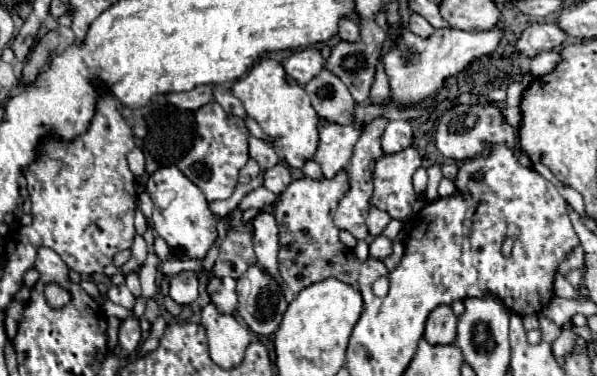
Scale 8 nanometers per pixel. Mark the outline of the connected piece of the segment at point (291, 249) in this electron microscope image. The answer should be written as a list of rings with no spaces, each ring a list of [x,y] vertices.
[[[339,172],[333,180],[323,180],[323,182],[315,182],[311,178],[301,178],[301,180],[293,180],[287,190],[277,198],[275,204],[275,220],[279,226],[279,270],[281,276],[287,284],[287,288],[291,292],[301,292],[303,288],[307,288],[309,284],[321,282],[325,278],[337,278],[343,280],[351,286],[357,284],[359,278],[359,262],[355,258],[355,254],[351,254],[353,250],[345,248],[339,240],[339,228],[333,224],[333,210],[337,208],[339,200],[343,198],[345,190],[347,190],[347,172]]]

